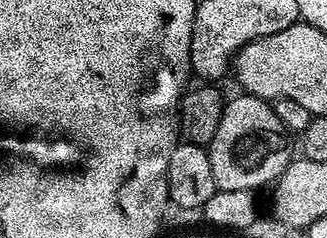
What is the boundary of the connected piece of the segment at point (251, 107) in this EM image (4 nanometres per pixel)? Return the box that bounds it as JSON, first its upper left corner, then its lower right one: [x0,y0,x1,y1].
[208,92,292,191]

